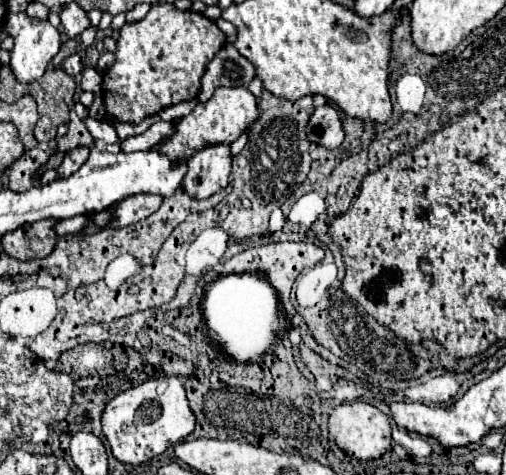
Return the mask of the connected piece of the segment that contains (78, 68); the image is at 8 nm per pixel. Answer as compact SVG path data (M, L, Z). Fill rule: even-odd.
M78 54L71 55L70 58L66 58L66 60L64 60L62 68L64 68L64 70L70 74L70 76L80 74L80 72L82 72L81 57Z

